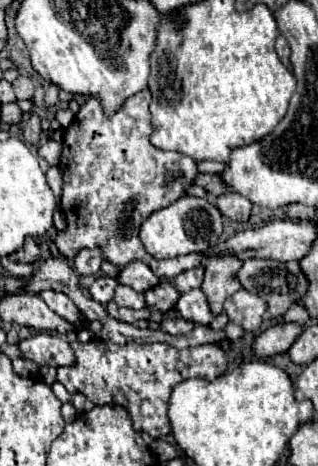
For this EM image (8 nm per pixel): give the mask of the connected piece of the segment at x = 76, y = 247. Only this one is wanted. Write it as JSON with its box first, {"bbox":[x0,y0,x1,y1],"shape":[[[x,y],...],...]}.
{"bbox":[56,89,202,279],"shape":[[[144,89],[124,101],[124,105],[114,115],[104,115],[102,105],[96,97],[88,97],[88,101],[80,107],[80,113],[70,123],[70,127],[64,131],[64,143],[62,143],[62,159],[60,159],[60,171],[62,171],[62,195],[60,195],[60,209],[66,217],[66,229],[58,231],[56,237],[56,249],[60,255],[64,255],[68,261],[74,261],[76,253],[86,247],[100,247],[102,257],[110,263],[116,263],[120,267],[126,267],[132,261],[144,261],[150,265],[154,275],[172,279],[174,275],[202,265],[202,255],[182,255],[174,259],[154,259],[140,243],[138,239],[138,225],[142,221],[164,207],[162,203],[172,203],[180,199],[188,187],[194,185],[198,177],[198,165],[192,157],[176,151],[162,151],[150,143],[152,133],[152,115],[149,110],[150,91]]]}

